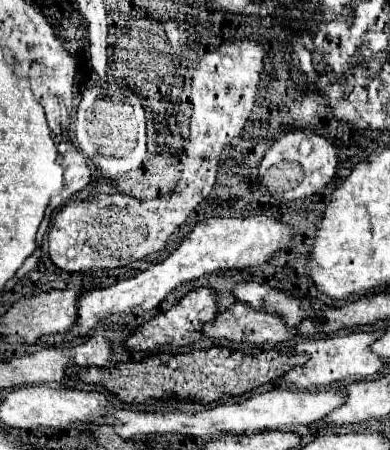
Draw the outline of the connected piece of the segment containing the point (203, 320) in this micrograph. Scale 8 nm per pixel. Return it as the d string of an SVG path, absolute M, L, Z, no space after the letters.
M199 287L189 295L185 295L169 311L139 325L139 329L125 341L125 347L133 351L151 351L155 347L185 347L197 343L203 339L203 325L215 321L217 313L219 313L219 293L207 287Z

